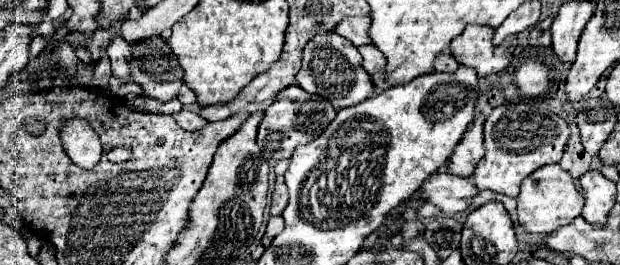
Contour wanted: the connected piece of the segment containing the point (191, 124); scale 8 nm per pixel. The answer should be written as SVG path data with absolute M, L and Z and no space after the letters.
M182 110L182 112L178 112L176 116L174 116L174 120L178 122L178 126L182 126L184 130L198 130L198 128L202 128L202 126L206 126L206 122L204 122L204 118L200 118L196 112L190 112L190 110Z

